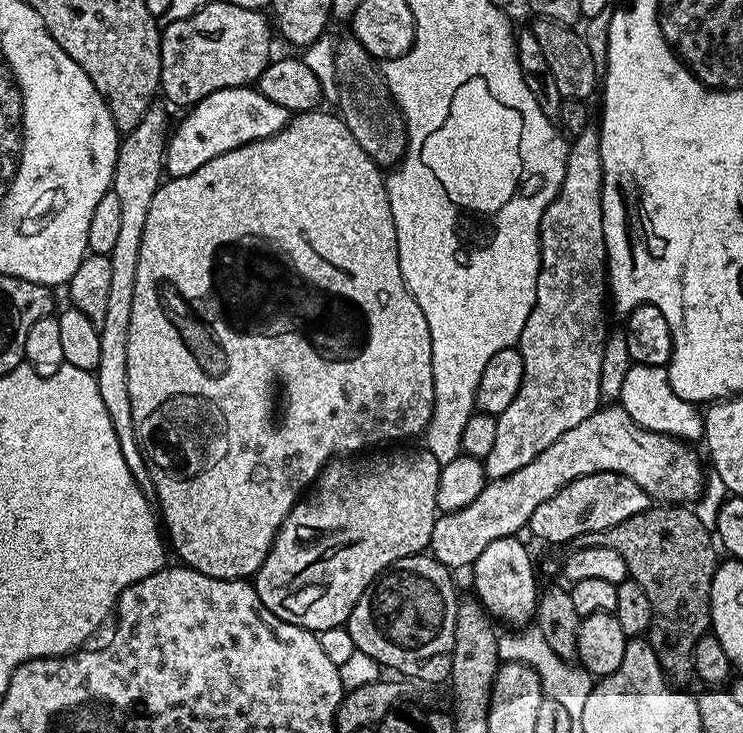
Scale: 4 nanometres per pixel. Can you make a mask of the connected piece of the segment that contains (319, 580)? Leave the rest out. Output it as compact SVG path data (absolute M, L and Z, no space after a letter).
M426 450L396 452L389 460L384 456L372 456L369 460L360 459L364 458L336 458L320 471L320 476L316 479L311 491L297 500L296 505L290 510L290 514L286 514L286 518L274 538L272 548L266 554L262 566L256 571L254 583L258 598L262 598L262 606L266 606L266 610L270 610L270 614L282 618L282 622L290 622L294 626L305 628L317 634L322 630L345 627L358 598L362 598L362 594L371 584L376 582L376 577L381 572L385 572L390 565L402 558L421 555L431 545L434 522L438 515L436 499L438 498L438 478L442 465Z

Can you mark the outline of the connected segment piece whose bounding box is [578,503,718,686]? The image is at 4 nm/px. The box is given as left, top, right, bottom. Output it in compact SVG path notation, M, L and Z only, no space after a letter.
M661 503L659 506L649 506L642 514L634 514L634 518L626 518L626 522L618 522L618 526L610 526L605 532L595 532L581 536L579 547L610 546L622 554L622 559L628 567L631 579L646 590L646 598L652 603L652 625L648 627L646 639L654 650L660 668L669 681L676 686L684 686L693 679L692 655L694 646L712 627L712 611L710 610L710 586L718 567L713 533L700 521L691 507L682 504Z

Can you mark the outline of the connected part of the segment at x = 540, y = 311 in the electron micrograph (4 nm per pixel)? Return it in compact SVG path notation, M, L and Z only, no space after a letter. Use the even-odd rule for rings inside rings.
M589 126L583 134L571 141L568 149L568 161L566 162L566 174L560 187L560 193L553 198L550 206L546 206L546 210L542 214L542 222L540 223L540 273L538 274L538 286L536 287L536 301L530 310L530 318L526 318L526 326L522 326L522 334L518 345L522 354L522 370L524 371L522 386L518 390L518 394L514 394L514 402L510 402L510 406L506 406L506 410L502 410L502 414L496 417L498 434L494 446L490 449L490 454L484 460L484 470L493 480L500 480L504 476L514 474L514 470L522 470L522 466L526 466L526 462L538 458L538 454L542 454L542 450L546 450L546 446L550 446L550 442L558 442L558 438L562 438L562 434L566 434L566 430L574 430L574 426L586 422L586 418L590 418L590 414L594 414L597 408L601 407L599 378L601 377L602 356L606 337L604 300L606 304L606 281L608 279L608 251L606 250L606 238L602 230L603 177L602 158L600 157L600 134L595 127Z

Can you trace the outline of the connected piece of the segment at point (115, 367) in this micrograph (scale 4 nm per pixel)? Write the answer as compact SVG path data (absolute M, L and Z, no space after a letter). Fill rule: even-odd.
M153 106L146 110L142 122L134 130L123 133L118 150L118 158L114 166L114 178L112 179L111 192L118 194L120 203L121 223L118 239L114 250L108 255L110 258L110 291L108 291L108 304L106 305L106 318L98 326L100 329L100 350L98 366L94 373L98 394L102 394L102 402L106 405L106 414L110 414L110 422L114 426L114 434L118 434L118 446L122 446L122 458L126 458L126 466L130 466L130 474L134 482L142 490L142 494L149 500L155 501L156 487L150 478L148 460L142 454L140 443L136 437L134 426L134 410L130 407L130 382L126 382L126 342L130 338L130 310L134 310L134 278L138 278L138 254L142 250L142 230L146 230L146 214L150 214L150 202L154 202L154 194L160 189L165 179L164 150L168 143L170 123L168 116L159 106Z

